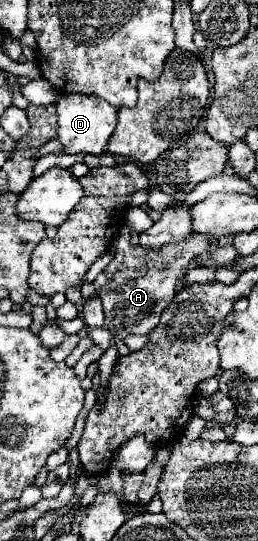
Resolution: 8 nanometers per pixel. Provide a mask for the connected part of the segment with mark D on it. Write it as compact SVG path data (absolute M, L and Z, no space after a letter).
M62 94L56 102L58 110L58 128L56 128L56 140L62 144L62 154L102 154L106 152L106 144L116 128L116 108L102 98L86 96L86 94Z

